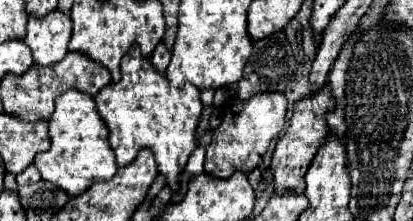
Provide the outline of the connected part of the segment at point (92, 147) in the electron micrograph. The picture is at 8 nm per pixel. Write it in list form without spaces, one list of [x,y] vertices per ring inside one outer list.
[[[65,92],[55,100],[55,112],[49,118],[51,148],[35,156],[35,166],[43,180],[57,184],[69,196],[79,196],[89,188],[89,184],[111,180],[117,172],[115,156],[107,138],[109,130],[97,112],[95,100],[83,92]]]

